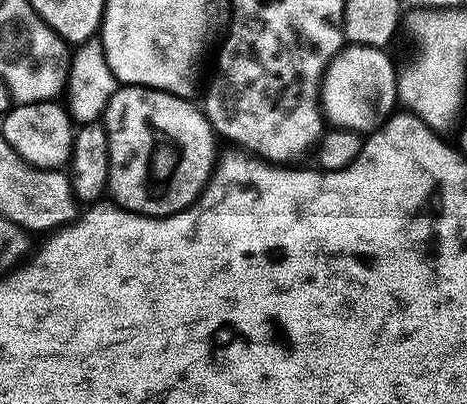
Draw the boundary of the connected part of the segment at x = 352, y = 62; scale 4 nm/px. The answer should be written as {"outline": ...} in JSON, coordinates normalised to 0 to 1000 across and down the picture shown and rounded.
{"outline":[[[754,106],[722,129],[687,200],[687,262],[707,312],[788,334],[846,277],[854,181],[842,173],[842,151],[829,134],[824,121]]]}

